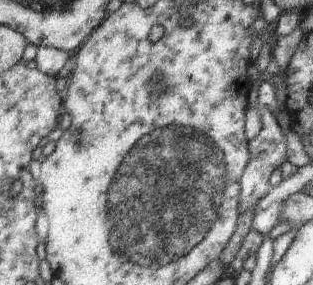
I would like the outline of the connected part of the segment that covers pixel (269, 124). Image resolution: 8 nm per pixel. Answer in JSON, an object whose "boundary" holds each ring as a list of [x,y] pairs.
{"boundary":[[[261,107],[260,110],[262,111],[261,122],[263,129],[256,139],[248,142],[250,157],[239,182],[241,187],[241,193],[239,193],[239,214],[243,213],[247,207],[253,207],[255,203],[259,204],[259,201],[269,193],[272,172],[288,159],[286,136],[283,135],[279,123],[269,111],[263,110]]]}

